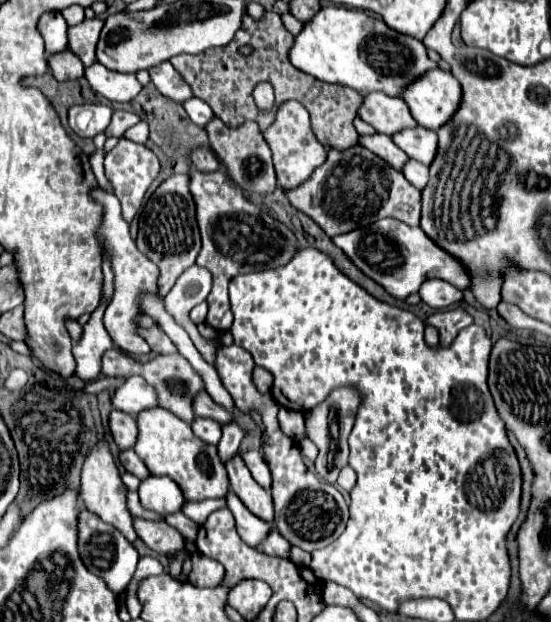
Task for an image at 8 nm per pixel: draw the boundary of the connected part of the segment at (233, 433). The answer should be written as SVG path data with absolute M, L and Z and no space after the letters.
M233 421L223 423L221 431L223 431L223 437L221 437L217 447L219 447L219 455L227 461L239 449L239 443L245 437L245 431L237 423L233 423Z

